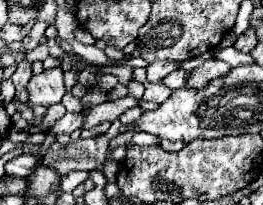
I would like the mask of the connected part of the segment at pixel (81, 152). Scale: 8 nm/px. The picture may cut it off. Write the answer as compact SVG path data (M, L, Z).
M112 122L110 130L100 138L88 138L88 140L72 140L68 146L60 146L58 142L46 152L42 158L44 164L52 164L62 174L68 174L70 170L98 170L104 172L106 152L108 144L114 136L120 134L121 122Z

